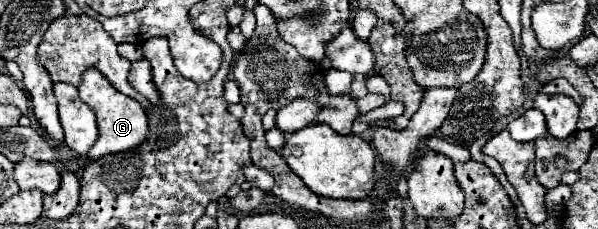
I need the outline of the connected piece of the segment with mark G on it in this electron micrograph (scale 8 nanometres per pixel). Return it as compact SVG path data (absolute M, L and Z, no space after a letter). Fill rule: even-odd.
M87 70L87 74L83 74L83 84L79 86L79 96L95 112L97 126L99 126L99 138L91 146L91 150L87 152L87 156L91 160L99 160L105 154L119 154L119 152L137 148L137 146L141 146L141 144L147 142L147 136L149 136L149 120L147 120L145 110L131 96L125 96L119 90L115 90L107 82L107 78L103 78L99 74L99 70Z

